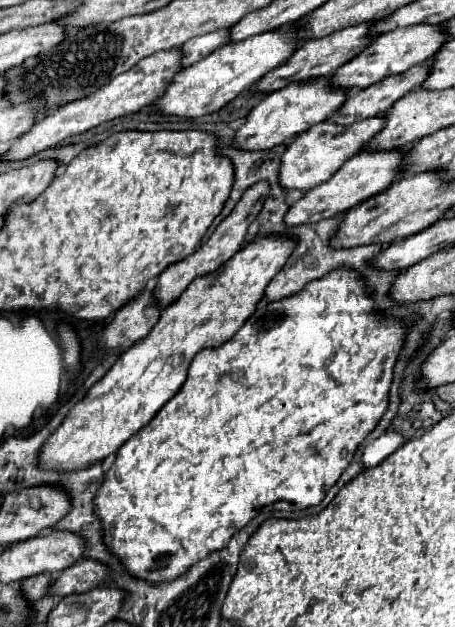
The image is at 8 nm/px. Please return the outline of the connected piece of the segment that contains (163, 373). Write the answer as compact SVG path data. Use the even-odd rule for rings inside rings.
M256 238L240 252L236 252L218 272L196 278L176 302L160 312L160 320L156 322L154 330L150 330L150 338L146 338L146 342L138 342L134 350L126 350L126 354L120 354L120 358L104 374L104 378L98 380L88 390L84 400L80 400L66 414L64 422L48 436L48 440L40 448L38 466L46 470L72 472L90 468L114 454L128 438L132 438L142 426L146 426L154 418L154 414L162 408L166 400L170 400L180 390L192 358L206 346L222 346L224 342L228 342L238 332L238 328L254 314L256 304L262 300L264 288L282 270L290 250L294 250L294 242L290 242L290 238Z

